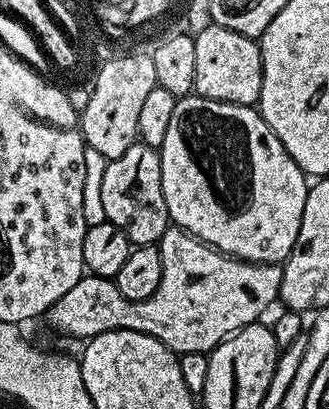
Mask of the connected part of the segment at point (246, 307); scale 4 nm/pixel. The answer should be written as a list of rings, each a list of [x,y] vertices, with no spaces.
[[[175,231],[174,244],[161,245],[164,274],[160,274],[160,286],[156,286],[156,294],[147,300],[129,300],[120,294],[113,279],[104,276],[83,274],[80,282],[68,290],[44,313],[47,320],[58,332],[66,336],[75,336],[79,342],[85,342],[92,336],[99,336],[112,330],[136,330],[140,334],[148,334],[164,346],[168,346],[176,354],[184,352],[211,353],[217,344],[227,340],[233,332],[244,326],[261,321],[270,303],[278,300],[278,291],[282,281],[282,269],[277,264],[256,264],[248,260],[236,260],[232,256],[219,252],[211,244],[197,240],[192,234]]]

